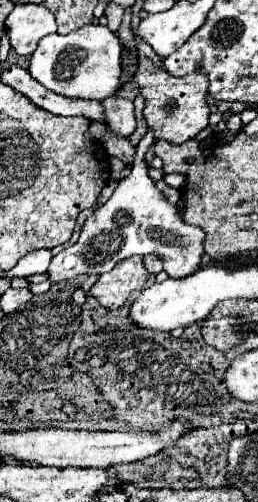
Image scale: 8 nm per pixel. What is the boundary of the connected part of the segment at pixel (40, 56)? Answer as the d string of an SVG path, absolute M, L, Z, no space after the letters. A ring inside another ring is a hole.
M85 25L67 35L51 33L39 41L31 55L29 73L35 81L59 95L103 101L115 95L121 85L121 43L103 25Z

